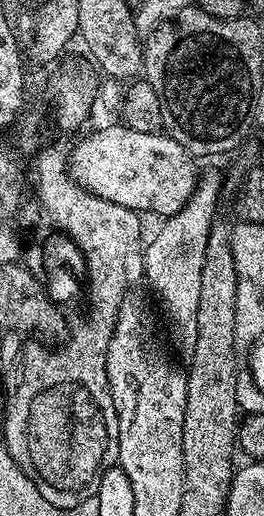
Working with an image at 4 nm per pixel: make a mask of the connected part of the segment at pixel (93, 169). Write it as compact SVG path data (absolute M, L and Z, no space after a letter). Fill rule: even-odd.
M123 124L108 126L105 130L96 130L88 134L66 158L66 169L83 190L89 190L94 196L102 200L110 200L114 204L122 204L126 208L137 212L149 210L152 214L167 216L177 214L190 200L198 181L198 169L193 155L178 144L166 133L151 134L150 132L134 132L134 128Z

